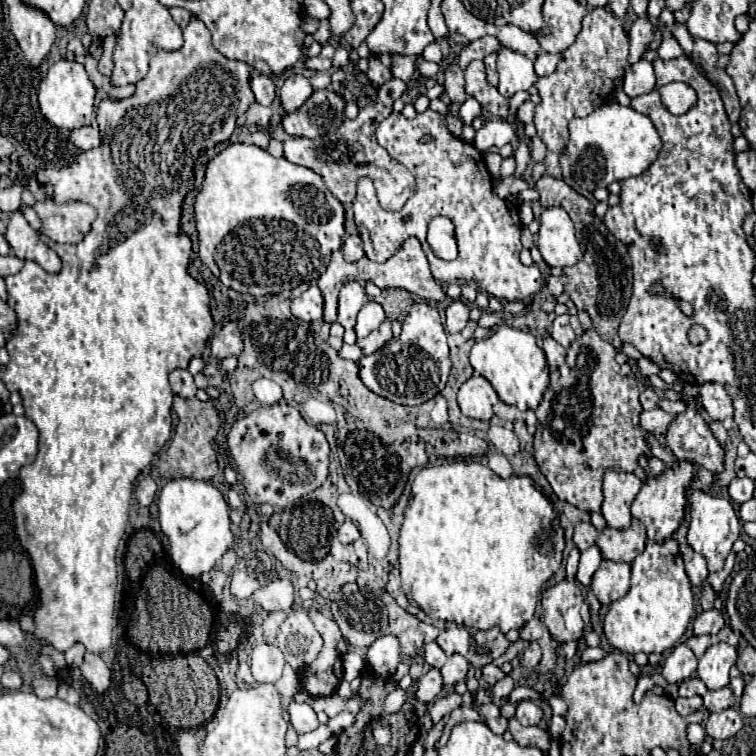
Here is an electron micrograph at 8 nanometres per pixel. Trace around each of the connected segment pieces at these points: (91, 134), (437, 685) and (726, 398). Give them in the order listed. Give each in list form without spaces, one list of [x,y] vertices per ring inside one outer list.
[[[81,127],[81,129],[75,129],[71,131],[71,137],[69,137],[79,149],[95,149],[101,141],[99,137],[99,129],[95,127]]]
[[[431,669],[429,673],[425,673],[425,675],[419,679],[417,699],[431,703],[431,701],[441,693],[441,689],[443,689],[441,673],[439,673],[439,669]]]
[[[705,383],[701,385],[699,399],[711,419],[723,421],[725,417],[733,417],[733,401],[731,395],[725,391],[725,387],[717,383]]]

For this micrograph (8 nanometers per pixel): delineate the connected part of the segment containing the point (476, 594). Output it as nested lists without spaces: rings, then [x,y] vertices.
[[[463,461],[441,465],[441,467],[425,467],[415,477],[411,499],[407,505],[407,515],[405,515],[405,521],[401,525],[401,535],[399,535],[401,585],[403,585],[407,599],[413,605],[417,605],[419,609],[423,609],[433,619],[455,621],[457,625],[465,625],[465,627],[471,627],[477,631],[479,629],[487,631],[487,629],[499,627],[503,633],[507,633],[509,629],[521,629],[529,619],[533,619],[543,585],[547,583],[547,579],[559,569],[559,565],[562,563],[563,547],[565,547],[565,539],[563,539],[563,531],[557,525],[557,513],[553,511],[549,499],[541,493],[541,489],[535,485],[535,481],[531,477],[513,475],[509,479],[501,479],[489,467],[485,467],[481,463],[463,463]]]

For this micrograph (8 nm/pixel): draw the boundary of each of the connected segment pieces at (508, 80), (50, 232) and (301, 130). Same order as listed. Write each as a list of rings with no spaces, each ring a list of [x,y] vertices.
[[[501,49],[497,53],[497,71],[499,71],[499,93],[505,97],[513,97],[521,89],[529,89],[537,77],[533,71],[533,61],[511,51]]]
[[[53,199],[35,203],[33,209],[43,221],[43,233],[55,243],[79,243],[91,229],[97,213],[81,201],[55,203]]]
[[[321,89],[315,91],[295,113],[283,117],[283,129],[293,137],[317,139],[335,133],[343,123],[345,101],[339,93]]]

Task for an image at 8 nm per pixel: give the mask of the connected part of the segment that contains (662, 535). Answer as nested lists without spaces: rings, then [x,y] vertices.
[[[679,461],[677,469],[663,471],[659,477],[647,479],[643,483],[641,491],[637,493],[635,501],[631,503],[631,515],[645,525],[649,539],[653,539],[653,541],[665,541],[681,525],[683,515],[685,515],[685,505],[687,505],[685,491],[689,489],[689,481],[691,481],[691,477],[697,471],[699,469],[695,465],[691,465],[687,461]]]

